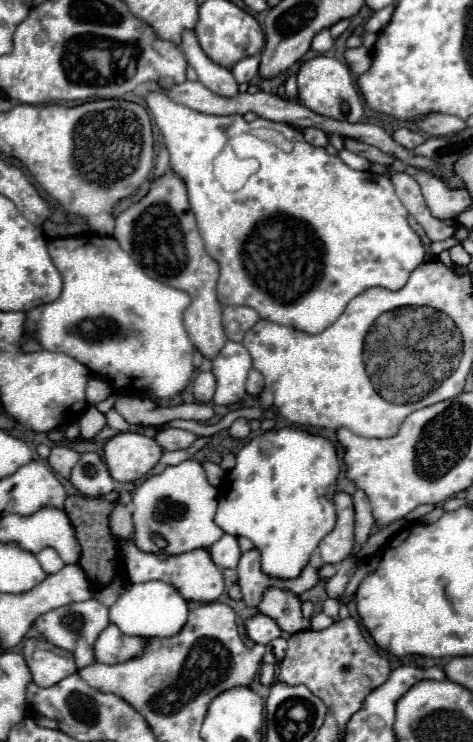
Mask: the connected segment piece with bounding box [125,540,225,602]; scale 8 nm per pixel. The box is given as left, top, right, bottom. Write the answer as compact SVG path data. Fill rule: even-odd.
M129 540L129 556L125 560L125 566L127 566L131 582L161 580L161 582L173 586L189 602L215 602L225 590L223 574L213 564L207 550L193 550L193 552L181 554L181 556L163 556L161 552L159 554L147 554L147 552L137 550L133 540Z

